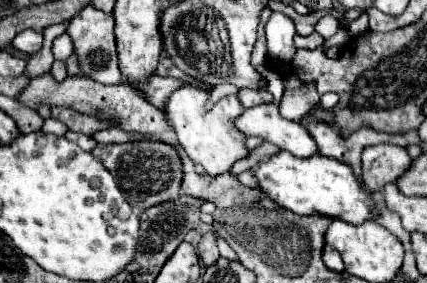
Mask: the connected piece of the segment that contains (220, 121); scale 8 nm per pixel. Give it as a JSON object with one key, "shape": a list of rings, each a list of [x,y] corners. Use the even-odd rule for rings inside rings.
{"shape":[[[192,86],[176,90],[168,100],[166,118],[170,120],[180,146],[188,154],[188,158],[194,164],[204,166],[204,172],[208,176],[220,176],[224,172],[230,172],[234,162],[248,158],[250,150],[246,148],[246,136],[234,126],[234,120],[244,112],[240,100],[236,96],[226,96],[214,106],[210,112],[204,110],[204,104],[208,100],[208,92],[202,94],[202,90],[194,90]]]}

